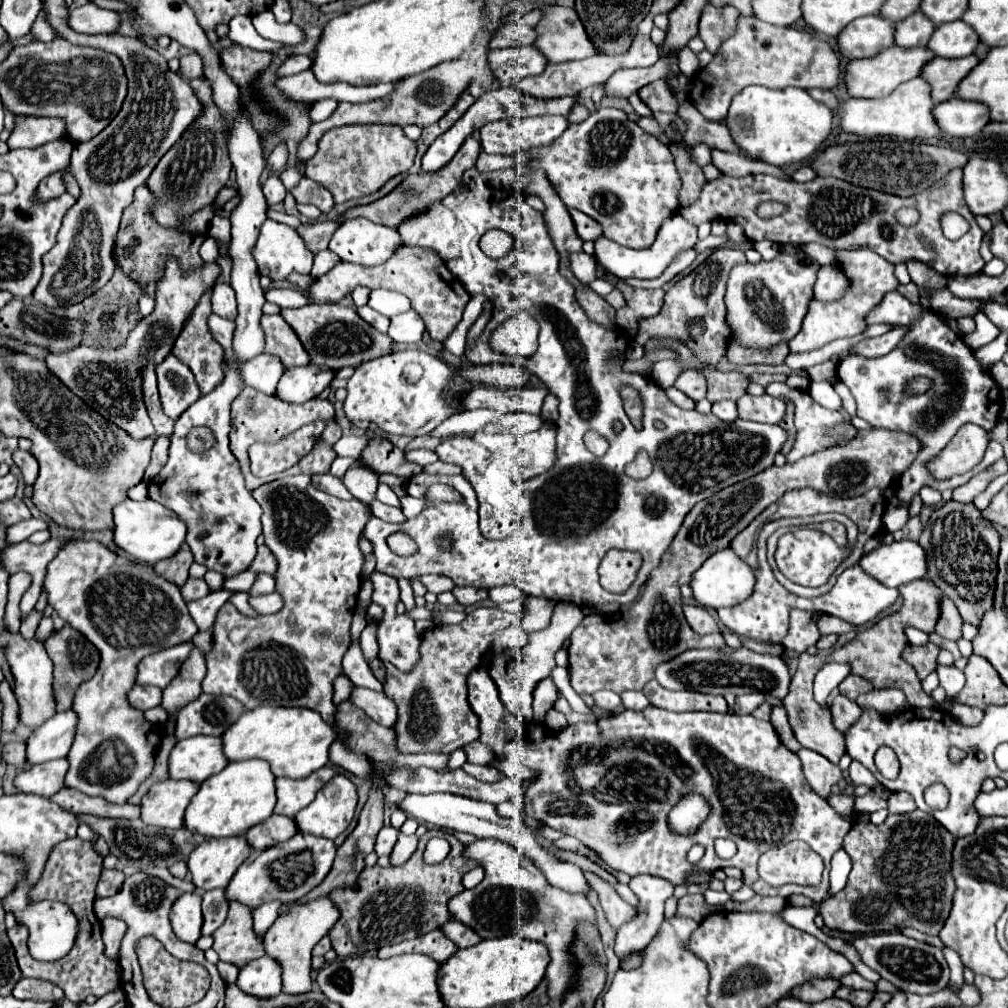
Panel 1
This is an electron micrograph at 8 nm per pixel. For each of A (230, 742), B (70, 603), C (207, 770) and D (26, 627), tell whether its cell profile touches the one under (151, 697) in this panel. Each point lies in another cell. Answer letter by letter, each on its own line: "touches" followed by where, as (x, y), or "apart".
A: apart
B: touches (128, 700)
C: apart
D: apart

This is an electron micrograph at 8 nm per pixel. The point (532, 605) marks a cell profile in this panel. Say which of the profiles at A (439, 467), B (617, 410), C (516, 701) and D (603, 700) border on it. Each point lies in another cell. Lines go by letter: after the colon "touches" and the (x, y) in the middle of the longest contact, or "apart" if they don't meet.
A: apart
B: touches (540, 597)
C: touches (543, 628)
D: apart

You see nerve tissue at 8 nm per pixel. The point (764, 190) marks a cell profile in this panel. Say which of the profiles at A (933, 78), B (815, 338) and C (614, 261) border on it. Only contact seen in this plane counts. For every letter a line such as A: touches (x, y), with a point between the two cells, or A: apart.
A: apart
B: touches (868, 249)
C: touches (686, 220)

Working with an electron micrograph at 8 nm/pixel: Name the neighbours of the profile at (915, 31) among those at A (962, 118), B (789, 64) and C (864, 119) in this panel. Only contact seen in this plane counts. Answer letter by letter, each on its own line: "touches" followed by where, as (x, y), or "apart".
A: apart
B: apart
C: apart

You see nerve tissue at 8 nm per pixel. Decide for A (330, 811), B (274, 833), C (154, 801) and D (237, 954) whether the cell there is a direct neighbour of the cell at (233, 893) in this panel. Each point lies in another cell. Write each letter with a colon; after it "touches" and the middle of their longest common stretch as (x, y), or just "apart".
A: touches (315, 835)
B: touches (276, 844)
C: apart
D: touches (241, 903)

